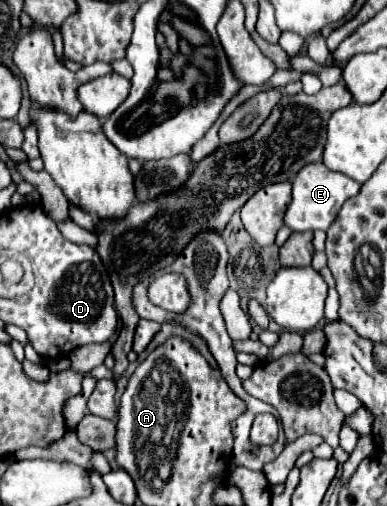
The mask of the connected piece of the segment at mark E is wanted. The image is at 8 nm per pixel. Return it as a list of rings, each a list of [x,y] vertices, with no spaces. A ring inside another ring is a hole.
[[[314,162],[306,164],[302,172],[294,178],[294,188],[292,188],[292,202],[286,210],[284,224],[292,228],[294,232],[306,232],[306,230],[328,230],[328,226],[334,222],[334,216],[340,212],[342,204],[352,198],[354,194],[360,192],[360,184],[346,174],[334,172],[324,166],[324,162]]]

